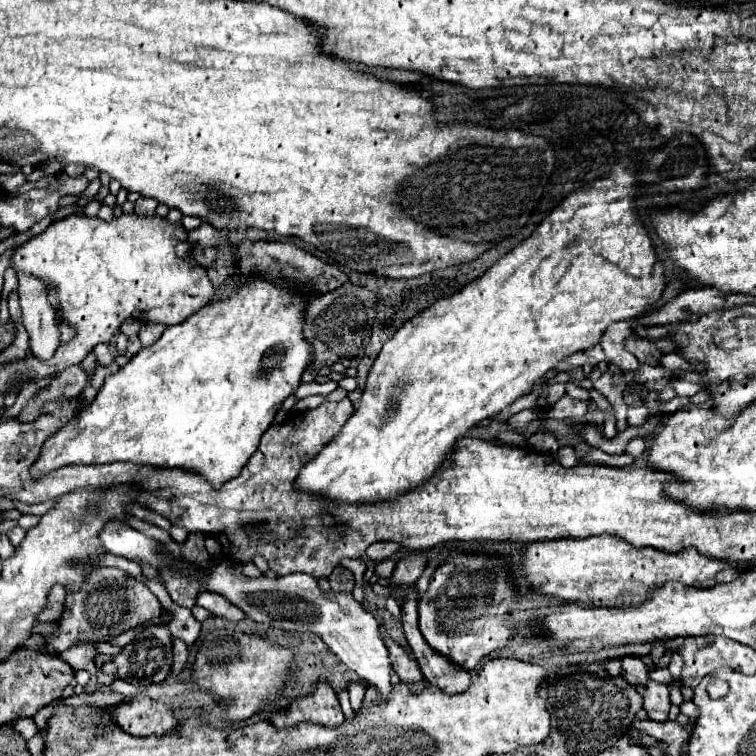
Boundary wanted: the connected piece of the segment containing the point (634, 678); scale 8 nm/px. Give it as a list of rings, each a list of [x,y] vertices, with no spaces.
[[[621,656],[621,676],[631,682],[631,686],[637,686],[637,684],[647,684],[651,678],[649,678],[649,666],[637,658],[637,656]]]

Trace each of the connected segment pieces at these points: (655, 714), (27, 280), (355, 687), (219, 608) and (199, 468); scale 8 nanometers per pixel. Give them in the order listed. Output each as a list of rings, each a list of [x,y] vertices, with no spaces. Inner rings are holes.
[[[649,682],[649,686],[645,686],[645,694],[643,694],[643,708],[647,710],[647,716],[651,720],[663,722],[667,720],[669,714],[669,686],[659,684],[659,682]]]
[[[17,273],[19,300],[23,310],[23,326],[29,332],[31,354],[39,360],[49,360],[59,346],[59,328],[55,312],[47,300],[47,290],[35,276]]]
[[[352,682],[349,684],[348,686],[349,699],[351,707],[355,712],[359,711],[367,688],[368,685],[364,683]]]
[[[201,592],[197,598],[197,604],[207,608],[213,616],[221,616],[221,618],[227,618],[231,622],[239,622],[245,618],[245,614],[237,606],[233,606],[231,602],[227,602],[227,598],[223,598],[215,592]]]
[[[261,274],[241,276],[241,280],[243,280],[243,286],[239,286],[229,298],[213,300],[207,306],[203,306],[201,310],[197,310],[195,314],[191,314],[181,324],[169,326],[155,344],[151,344],[147,348],[141,348],[119,372],[107,376],[105,384],[97,392],[95,400],[89,406],[85,406],[67,426],[63,426],[59,432],[55,432],[43,444],[41,456],[35,462],[35,466],[31,468],[33,478],[39,478],[39,476],[43,476],[43,474],[47,474],[51,470],[57,470],[61,466],[67,466],[67,464],[95,464],[95,462],[117,462],[117,460],[141,462],[141,464],[151,464],[151,466],[159,466],[159,468],[195,470],[197,474],[203,474],[213,486],[219,486],[219,484],[235,478],[239,474],[239,470],[247,464],[249,456],[257,450],[263,432],[271,426],[271,422],[273,422],[277,410],[281,408],[283,400],[297,390],[297,386],[301,384],[301,376],[303,376],[305,368],[313,362],[311,344],[307,344],[307,340],[303,336],[305,304],[301,304],[301,298],[297,296],[297,288],[291,286],[285,280],[281,280],[279,284],[271,282],[269,278],[265,278]]]

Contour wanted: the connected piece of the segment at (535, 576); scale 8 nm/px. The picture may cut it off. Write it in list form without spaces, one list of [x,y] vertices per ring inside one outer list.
[[[607,534],[591,536],[591,538],[583,538],[583,540],[571,538],[571,540],[533,542],[525,548],[523,556],[525,556],[525,564],[523,564],[525,576],[529,578],[535,592],[559,596],[567,602],[583,602],[583,604],[591,604],[591,606],[621,606],[621,608],[637,606],[639,602],[645,602],[651,596],[653,586],[659,586],[669,580],[677,580],[687,586],[695,586],[695,584],[713,586],[719,582],[733,582],[751,568],[749,564],[743,564],[743,562],[733,564],[727,560],[703,556],[695,548],[683,550],[679,554],[669,554],[669,552],[655,550],[655,548],[637,548],[637,546],[631,546],[629,542],[625,542],[623,538],[615,538],[615,536],[607,536]]]

